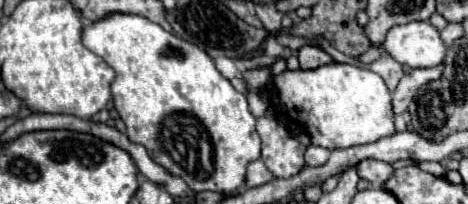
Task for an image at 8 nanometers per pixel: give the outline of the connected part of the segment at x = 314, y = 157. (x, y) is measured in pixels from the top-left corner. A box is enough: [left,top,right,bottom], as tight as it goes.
[306,145,330,165]

